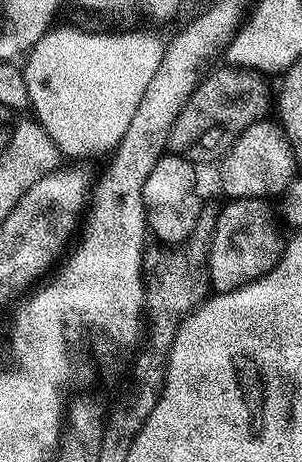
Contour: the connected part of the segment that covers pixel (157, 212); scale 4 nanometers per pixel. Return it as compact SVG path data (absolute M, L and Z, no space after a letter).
M165 154L156 162L148 182L144 182L146 222L155 241L166 246L178 246L194 232L198 224L198 176L195 165L183 156Z

